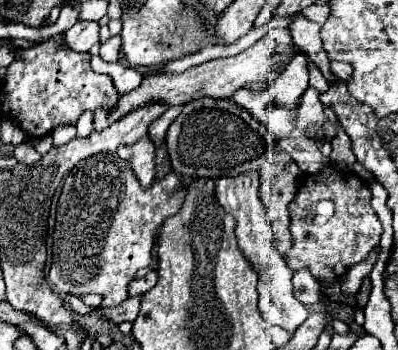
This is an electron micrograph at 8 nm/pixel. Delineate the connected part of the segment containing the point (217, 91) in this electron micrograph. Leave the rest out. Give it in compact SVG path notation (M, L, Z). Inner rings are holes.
M272 29L270 33L266 33L262 39L258 39L252 47L248 47L246 51L242 51L236 57L228 57L228 59L214 59L208 63L202 63L198 67L192 67L180 75L148 75L142 79L140 87L124 93L118 97L118 103L114 107L114 111L110 111L108 119L110 121L118 121L122 119L122 115L128 115L132 109L142 107L142 105L150 105L150 103L164 103L164 105L184 105L188 101L200 99L200 97L214 97L214 99L228 99L234 91L256 83L256 81L274 81L282 71L284 65L290 63L294 57L294 45L292 45L292 37L288 29ZM282 63L282 67L278 67L274 71L274 65Z

